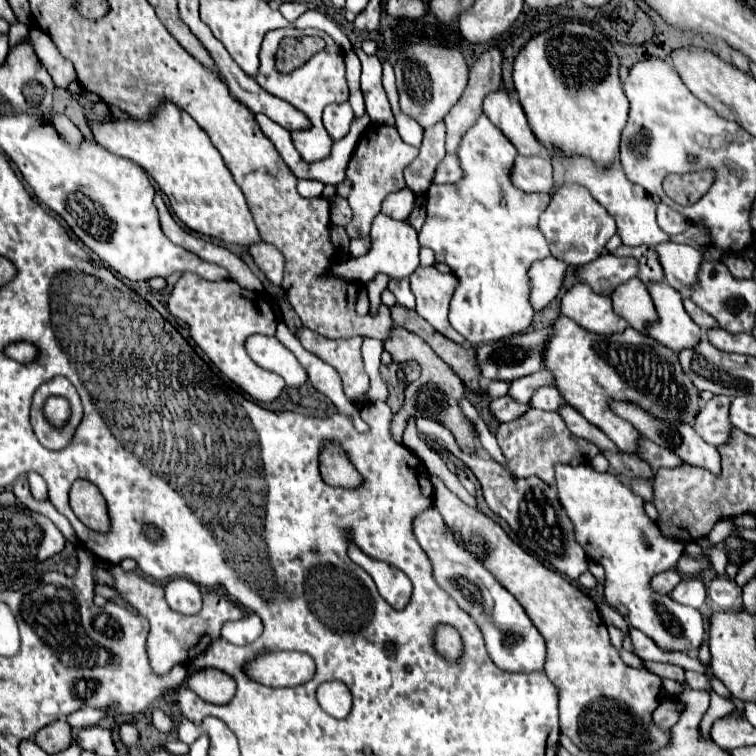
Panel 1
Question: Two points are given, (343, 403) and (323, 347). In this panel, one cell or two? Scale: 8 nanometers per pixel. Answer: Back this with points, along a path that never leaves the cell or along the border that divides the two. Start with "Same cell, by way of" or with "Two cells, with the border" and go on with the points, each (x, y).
Two cells, with the border (296, 336), (301, 341), (305, 350), (312, 352), (323, 362), (337, 370), (343, 381), (345, 396), (349, 400), (354, 401)

